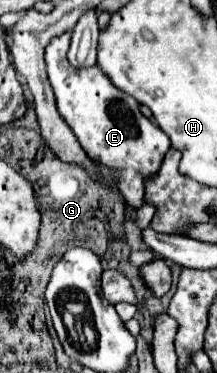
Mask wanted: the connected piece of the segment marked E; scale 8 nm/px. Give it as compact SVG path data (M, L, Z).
M65 31L53 37L45 49L47 73L49 83L55 91L57 109L79 139L89 159L113 169L117 173L121 195L129 205L139 209L145 203L145 181L159 173L161 161L171 147L169 137L147 117L143 117L139 103L127 93L121 93L109 81L109 77L105 77L99 65L93 65L89 69L73 69L73 65L67 61L69 41L71 31Z

